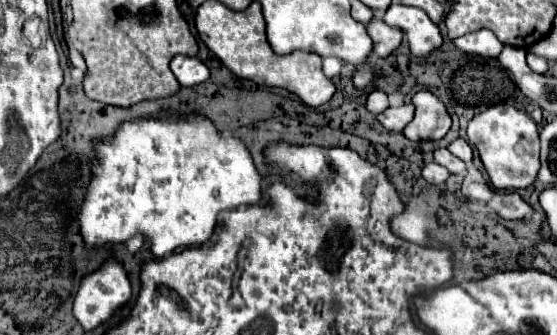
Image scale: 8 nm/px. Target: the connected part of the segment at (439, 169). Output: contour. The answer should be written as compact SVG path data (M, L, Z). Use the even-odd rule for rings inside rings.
M428 163L422 167L422 177L428 181L428 183L444 183L448 179L448 169L438 165L438 163Z

